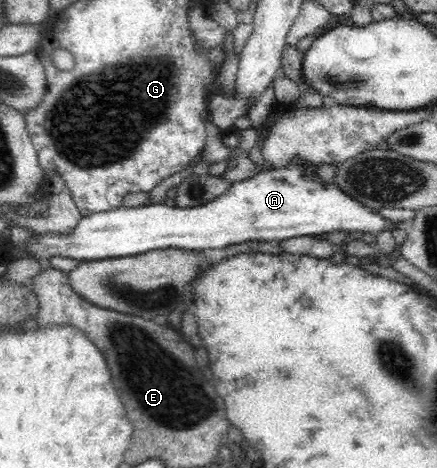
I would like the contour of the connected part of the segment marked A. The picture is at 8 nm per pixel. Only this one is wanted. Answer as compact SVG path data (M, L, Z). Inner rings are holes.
M290 165L279 169L262 171L252 178L230 185L219 198L202 206L180 209L165 204L142 205L137 208L118 207L116 210L97 212L82 217L73 233L65 237L37 234L29 247L29 256L46 261L51 256L65 256L81 261L101 261L104 259L126 258L146 254L153 250L185 249L206 250L206 248L226 248L235 244L252 241L281 241L301 236L318 236L338 230L345 232L365 232L378 234L380 230L391 230L392 224L386 223L372 209L354 201L354 198L342 193L334 181L323 185L316 178L316 169L308 165Z

